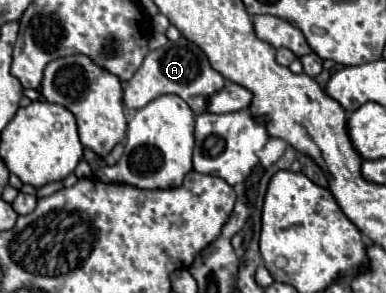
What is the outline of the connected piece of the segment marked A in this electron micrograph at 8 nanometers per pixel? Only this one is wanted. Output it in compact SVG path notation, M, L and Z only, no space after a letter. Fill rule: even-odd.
M181 37L177 41L169 41L161 49L151 51L145 57L143 65L137 69L137 73L131 77L129 85L125 87L123 101L125 101L125 107L129 107L129 109L141 109L149 101L161 97L161 95L173 93L173 95L179 95L181 99L185 99L195 115L201 115L207 111L209 97L219 93L223 87L225 87L225 77L219 75L211 67L207 55L195 43Z

